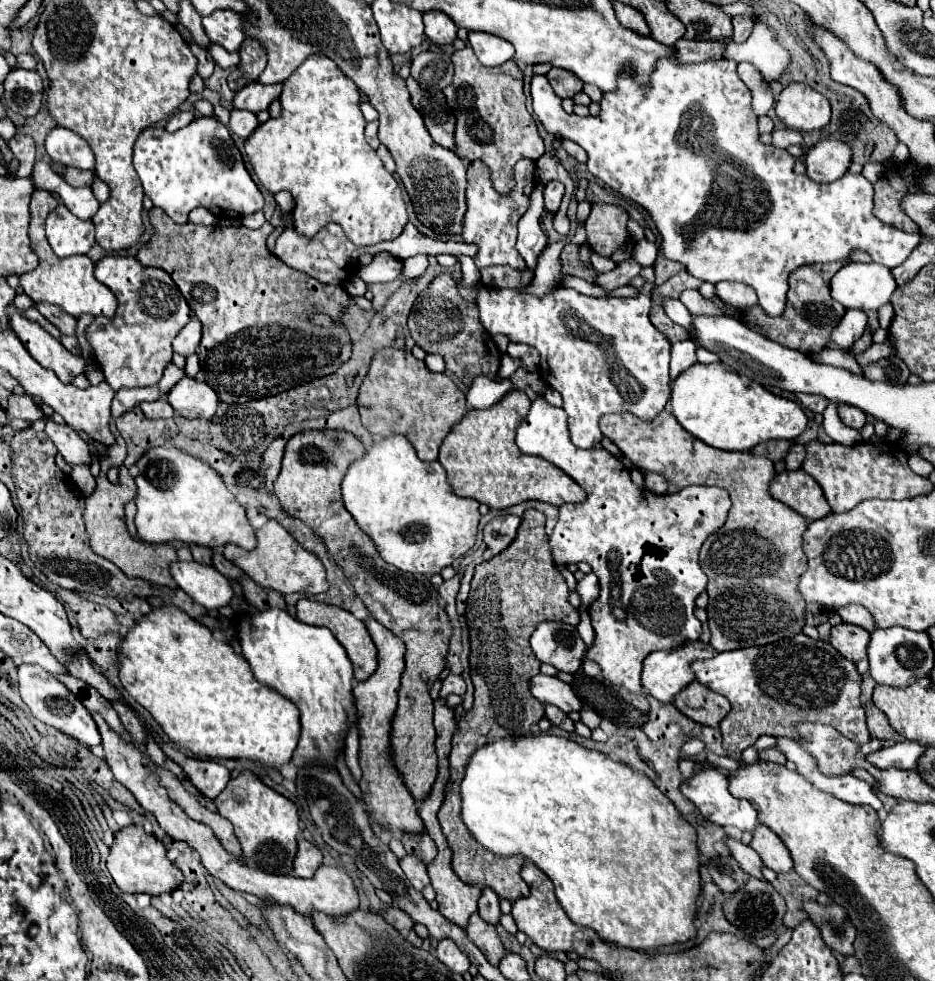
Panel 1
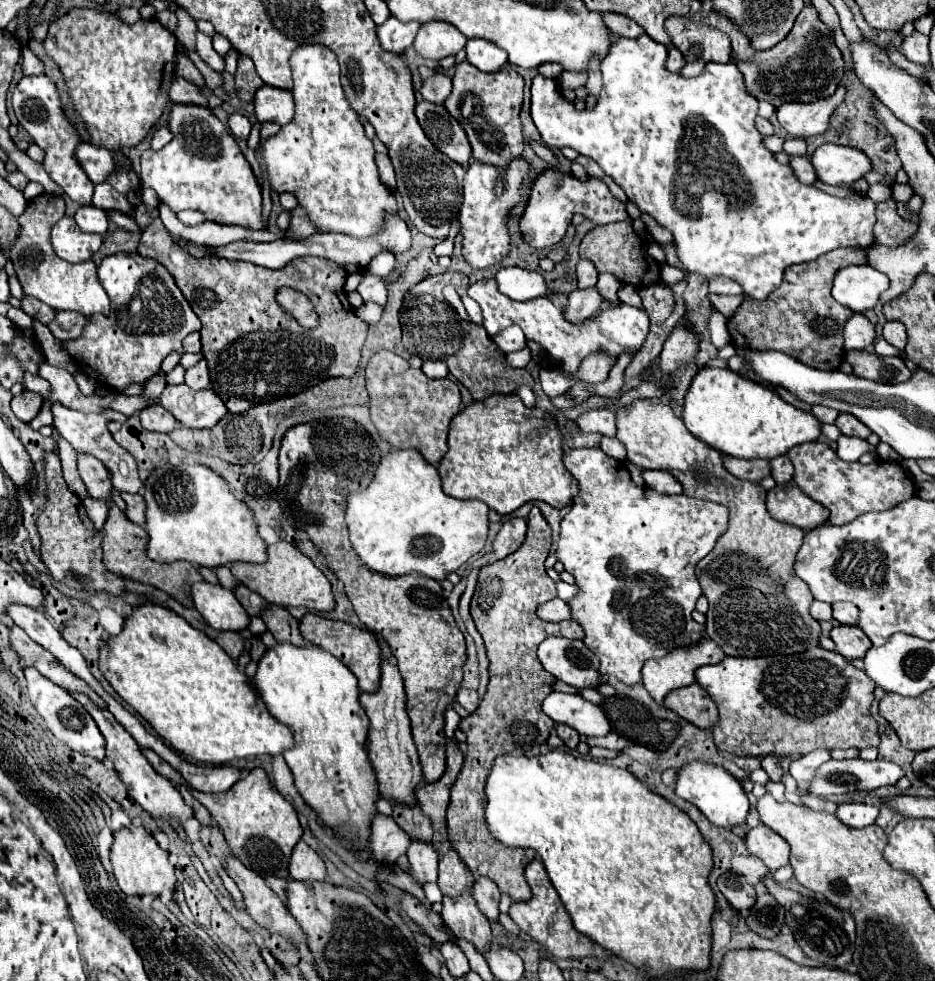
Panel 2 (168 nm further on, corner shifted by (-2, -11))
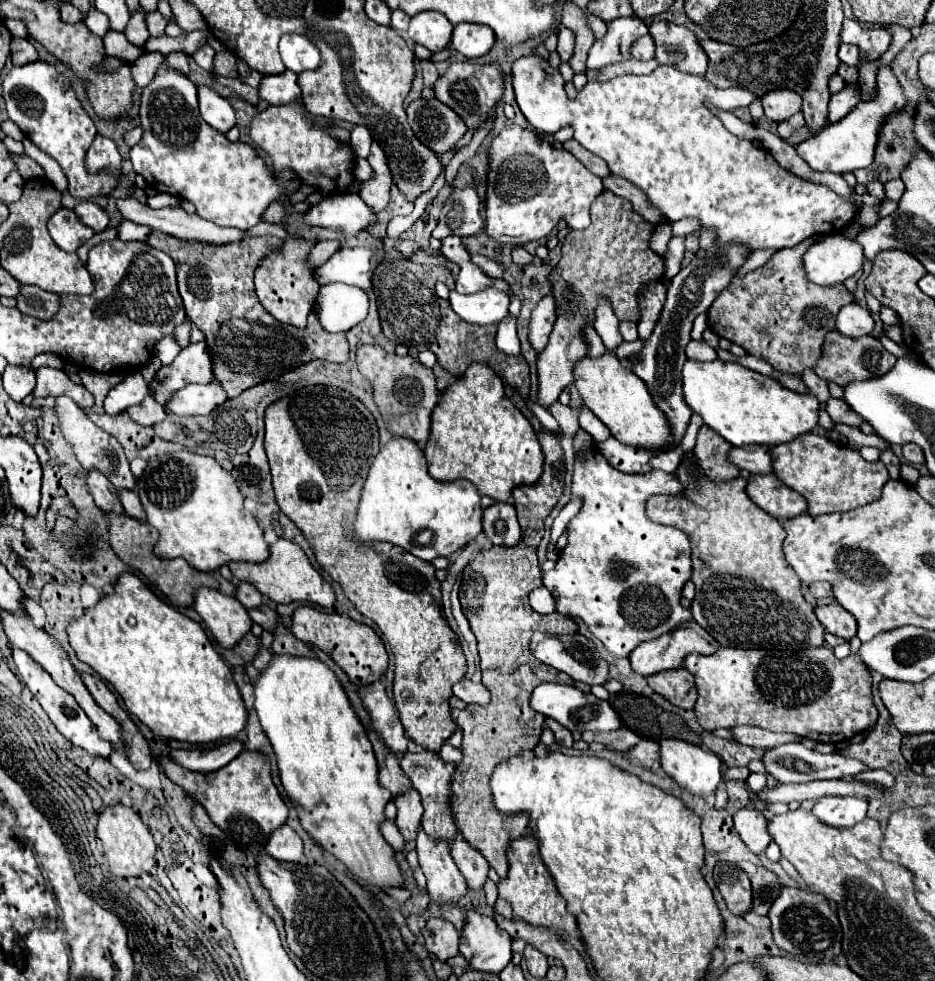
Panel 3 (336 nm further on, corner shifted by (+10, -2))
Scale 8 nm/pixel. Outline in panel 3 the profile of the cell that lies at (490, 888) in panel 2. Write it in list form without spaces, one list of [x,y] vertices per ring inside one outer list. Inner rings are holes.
[[[456,833],[454,841],[450,845],[450,855],[452,855],[454,863],[458,865],[460,873],[464,875],[468,887],[482,889],[484,881],[488,879],[488,861],[484,859],[484,855],[478,849],[474,849],[472,845],[468,845],[460,833]]]

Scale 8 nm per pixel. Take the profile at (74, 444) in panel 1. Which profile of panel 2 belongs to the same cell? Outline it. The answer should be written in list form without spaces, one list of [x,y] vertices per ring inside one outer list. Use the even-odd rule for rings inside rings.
[[[76,452],[76,458],[78,458],[78,474],[88,488],[88,494],[110,502],[112,484],[110,484],[110,478],[108,478],[104,464],[100,460],[96,460],[88,454],[80,454],[80,452]]]

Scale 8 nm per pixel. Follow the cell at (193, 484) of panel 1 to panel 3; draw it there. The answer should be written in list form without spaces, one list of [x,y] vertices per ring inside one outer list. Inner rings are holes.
[[[176,451],[164,457],[156,457],[148,463],[144,475],[138,479],[138,495],[148,515],[148,523],[158,529],[160,541],[154,553],[162,559],[182,557],[198,571],[216,571],[230,561],[262,563],[270,555],[270,547],[264,541],[264,531],[260,529],[256,517],[244,509],[244,497],[234,481],[234,477],[218,465],[214,457],[196,455],[192,451]]]

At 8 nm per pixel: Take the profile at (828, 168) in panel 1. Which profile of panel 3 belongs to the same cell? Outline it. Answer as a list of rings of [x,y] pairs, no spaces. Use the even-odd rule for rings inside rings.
[[[882,65],[878,69],[876,81],[880,85],[880,95],[876,95],[870,101],[860,101],[842,121],[838,123],[830,123],[826,125],[818,135],[802,141],[800,145],[796,145],[798,155],[810,165],[812,171],[832,171],[832,173],[848,173],[848,171],[856,171],[862,167],[872,165],[874,161],[874,151],[876,151],[876,141],[880,135],[880,127],[884,125],[884,121],[888,117],[892,117],[894,113],[900,113],[902,109],[906,109],[906,95],[904,89],[900,87],[896,75],[892,73],[890,65]]]

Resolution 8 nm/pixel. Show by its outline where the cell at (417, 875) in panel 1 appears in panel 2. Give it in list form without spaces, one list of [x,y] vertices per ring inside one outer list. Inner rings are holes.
[[[412,842],[406,856],[410,860],[408,874],[414,882],[418,882],[420,886],[424,886],[426,882],[436,882],[436,878],[438,878],[438,854],[436,854],[432,844]]]

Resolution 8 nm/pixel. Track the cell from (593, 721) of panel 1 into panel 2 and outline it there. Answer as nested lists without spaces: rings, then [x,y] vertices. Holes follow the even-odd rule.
[[[610,732],[610,734],[604,736],[604,738],[592,736],[592,738],[588,738],[586,742],[588,742],[588,746],[604,746],[604,748],[612,748],[612,750],[616,750],[616,752],[620,752],[620,750],[628,744],[626,738],[622,738],[622,736],[614,734],[614,732]]]

